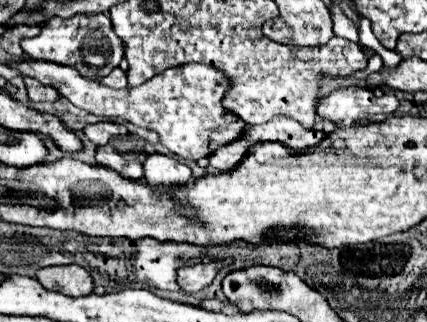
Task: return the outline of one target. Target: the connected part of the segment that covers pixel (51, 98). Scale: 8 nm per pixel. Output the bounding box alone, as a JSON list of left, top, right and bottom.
[25,76,61,102]

